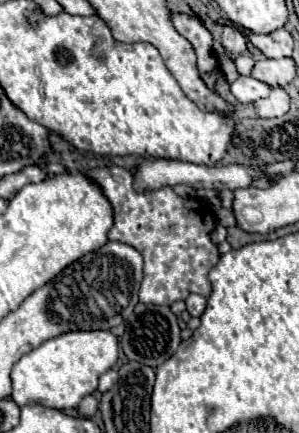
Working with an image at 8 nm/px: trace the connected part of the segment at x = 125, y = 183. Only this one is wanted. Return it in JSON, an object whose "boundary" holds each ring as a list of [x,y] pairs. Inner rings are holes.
{"boundary":[[[96,167],[84,173],[90,177],[110,201],[114,225],[108,231],[108,241],[132,245],[144,257],[144,279],[138,291],[140,303],[170,305],[184,301],[190,293],[210,295],[208,271],[218,263],[220,253],[210,241],[214,215],[206,203],[198,199],[182,199],[172,187],[152,193],[136,193],[132,189],[132,173],[122,167]]]}

